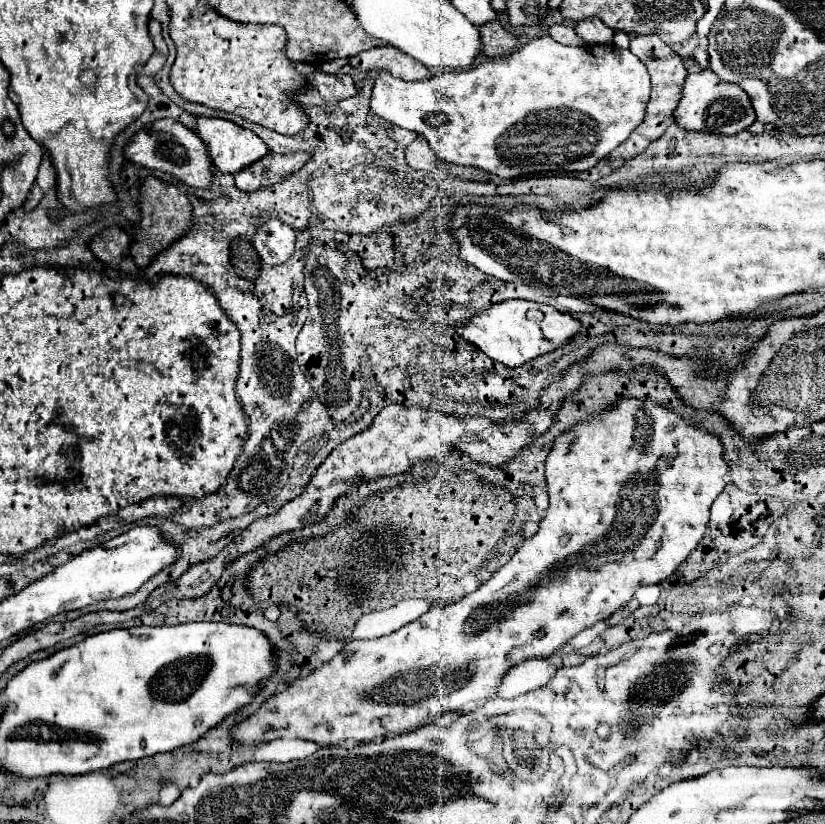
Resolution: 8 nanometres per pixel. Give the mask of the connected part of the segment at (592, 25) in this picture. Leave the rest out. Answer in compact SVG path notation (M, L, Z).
M589 17L589 19L579 21L577 27L575 27L575 31L589 45L613 45L615 31L611 27L607 27L597 17Z

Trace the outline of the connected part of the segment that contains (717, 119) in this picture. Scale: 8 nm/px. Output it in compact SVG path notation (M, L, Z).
M713 71L693 73L685 79L683 97L675 109L675 123L685 131L703 131L703 133L721 133L735 135L747 129L755 121L747 93L733 83L723 83Z

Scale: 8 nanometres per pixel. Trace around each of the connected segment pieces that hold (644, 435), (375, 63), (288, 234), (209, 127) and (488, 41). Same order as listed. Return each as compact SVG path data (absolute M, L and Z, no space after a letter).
M621 399L613 409L609 409L603 415L593 415L591 419L575 425L573 429L565 431L561 437L555 439L555 445L545 461L545 477L547 477L547 489L549 489L549 507L547 513L543 517L543 521L539 523L539 531L529 537L517 551L515 555L499 569L491 575L489 581L485 581L477 591L465 595L463 599L451 603L451 605L443 605L443 607L433 607L431 611L427 611L425 615L421 615L419 619L411 621L409 625L383 635L383 637L375 637L375 639L357 639L357 641L349 641L331 661L327 661L323 667L315 669L309 677L297 679L287 691L281 691L277 695L273 695L271 699L267 699L259 711L255 711L249 719L245 719L243 723L239 723L239 727L235 729L235 739L241 743L265 743L265 741L273 741L279 737L287 737L287 739L311 739L315 743L323 743L323 745L339 745L343 739L347 741L357 741L357 743L369 743L373 739L379 737L389 737L389 733L393 735L401 735L407 731L415 731L427 723L433 723L439 715L449 713L449 711L471 711L483 703L487 703L491 697L495 697L499 693L501 681L503 677L519 663L535 659L535 657L549 657L553 655L557 649L561 649L569 639L573 639L577 633L581 633L583 629L593 627L597 621L603 621L607 617L611 617L617 609L621 609L639 587L645 585L659 585L661 581L665 581L687 557L689 553L699 545L699 541L705 535L707 529L707 521L709 521L709 507L713 505L713 501L719 497L719 493L725 489L727 485L727 463L721 457L723 453L723 445L715 435L709 435L701 429L695 429L691 425L687 425L681 417L677 417L673 411L653 403L651 399Z
M375 47L375 49L363 51L363 53L355 55L355 57L351 57L349 63L355 69L359 69L359 71L387 69L395 77L407 79L407 81L427 79L429 75L433 75L431 69L423 67L421 63L417 63L415 59L411 59L409 55L403 55L403 53L399 53L397 49L391 49L391 47Z
M271 219L255 233L253 245L265 263L283 265L295 251L295 231L279 219Z
M199 117L197 135L205 139L211 159L221 173L239 173L271 153L263 139L251 133L251 129L225 119Z
M499 21L487 23L487 27L479 27L479 31L483 35L483 53L487 57L507 57L521 45L519 39Z

